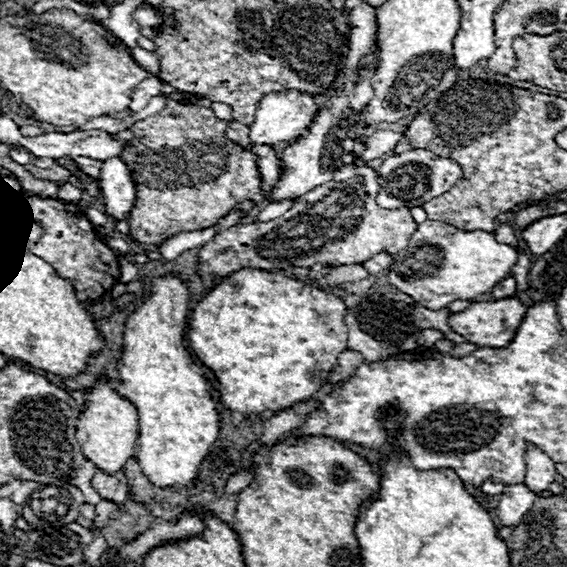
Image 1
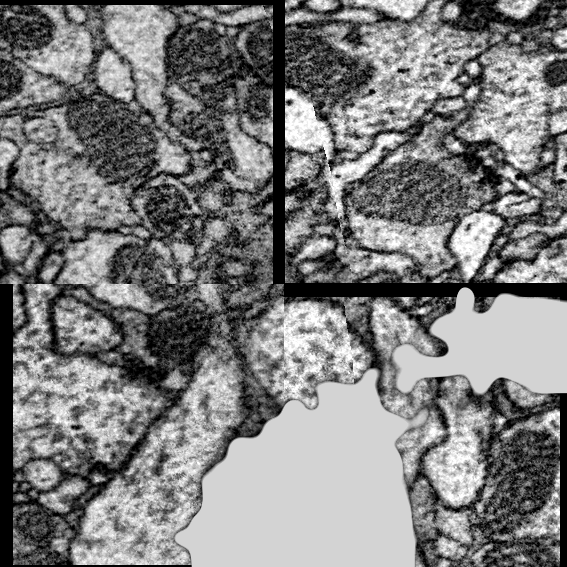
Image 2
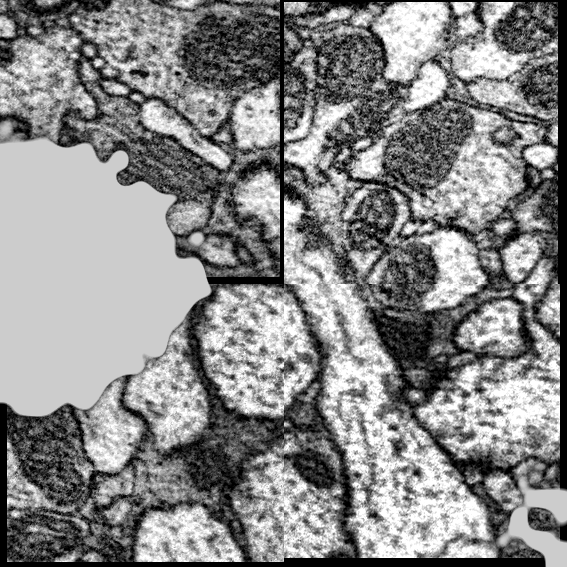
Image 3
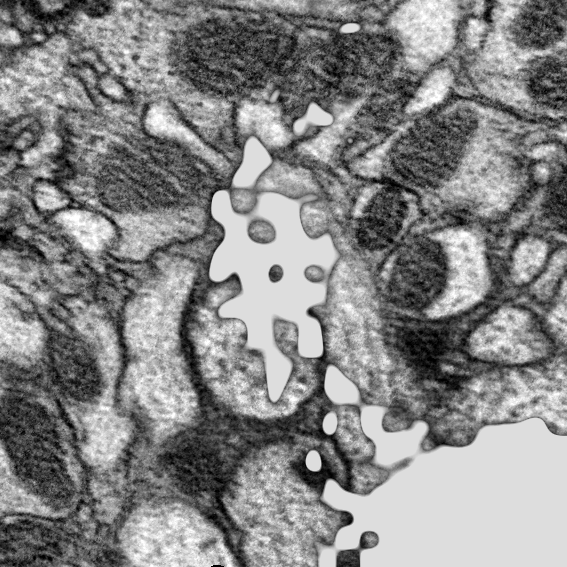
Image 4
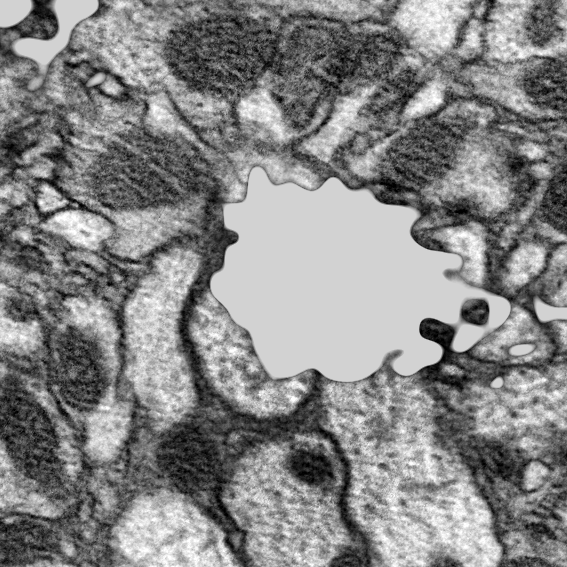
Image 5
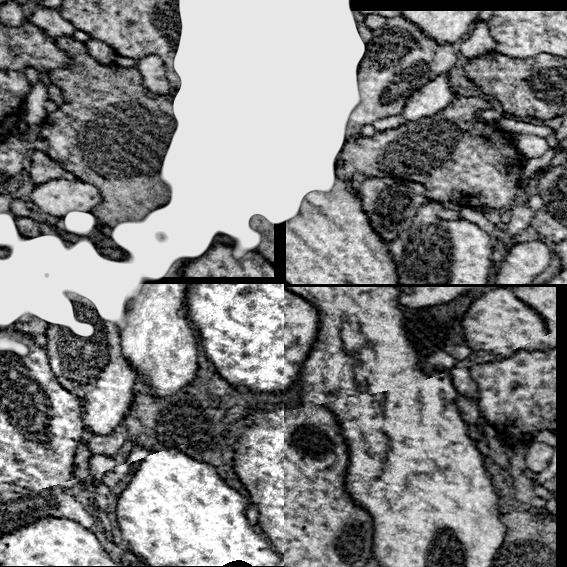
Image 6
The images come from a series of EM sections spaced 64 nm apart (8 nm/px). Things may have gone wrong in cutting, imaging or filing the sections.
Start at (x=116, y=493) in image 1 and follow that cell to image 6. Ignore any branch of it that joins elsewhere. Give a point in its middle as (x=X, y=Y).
(x=109, y=445)

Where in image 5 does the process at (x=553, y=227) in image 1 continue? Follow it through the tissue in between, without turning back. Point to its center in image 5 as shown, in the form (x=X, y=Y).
(x=527, y=262)

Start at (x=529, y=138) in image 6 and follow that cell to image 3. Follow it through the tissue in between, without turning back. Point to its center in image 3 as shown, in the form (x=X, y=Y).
(x=541, y=156)

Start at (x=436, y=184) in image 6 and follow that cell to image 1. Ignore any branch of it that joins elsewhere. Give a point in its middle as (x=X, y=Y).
(x=504, y=140)

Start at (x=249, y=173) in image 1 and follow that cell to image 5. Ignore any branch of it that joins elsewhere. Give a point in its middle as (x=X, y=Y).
(x=154, y=188)

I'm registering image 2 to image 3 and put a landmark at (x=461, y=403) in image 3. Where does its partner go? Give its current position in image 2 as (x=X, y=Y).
(x=109, y=402)

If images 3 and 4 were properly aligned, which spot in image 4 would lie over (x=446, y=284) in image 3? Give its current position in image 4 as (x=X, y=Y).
(x=453, y=293)

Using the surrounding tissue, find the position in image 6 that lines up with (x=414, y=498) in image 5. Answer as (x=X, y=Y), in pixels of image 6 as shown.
(x=418, y=478)

